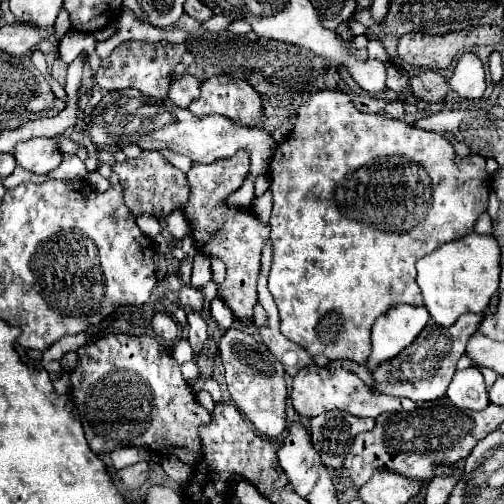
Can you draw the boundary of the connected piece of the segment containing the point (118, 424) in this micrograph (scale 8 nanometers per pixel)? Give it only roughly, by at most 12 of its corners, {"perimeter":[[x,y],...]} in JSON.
{"perimeter":[[152,336],[78,348],[70,394],[96,454],[194,464],[210,414]]}

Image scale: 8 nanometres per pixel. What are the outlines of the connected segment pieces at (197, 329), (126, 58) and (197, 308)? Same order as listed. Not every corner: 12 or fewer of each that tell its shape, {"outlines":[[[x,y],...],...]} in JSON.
{"outlines":[[[190,324],[190,344],[198,354],[208,340],[208,326]],[[122,42],[96,72],[106,90],[164,100],[172,82],[162,42]],[[184,286],[180,290],[182,306],[202,312],[204,296],[198,288]]]}

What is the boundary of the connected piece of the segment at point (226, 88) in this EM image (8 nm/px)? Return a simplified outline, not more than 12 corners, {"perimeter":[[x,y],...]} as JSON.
{"perimeter":[[230,76],[202,80],[194,116],[222,114],[240,126],[264,122],[262,96]]}

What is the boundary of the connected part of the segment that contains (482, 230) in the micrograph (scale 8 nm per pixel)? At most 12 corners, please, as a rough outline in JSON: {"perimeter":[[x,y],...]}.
{"perimeter":[[488,214],[476,220],[474,232],[492,236],[492,220]]}

